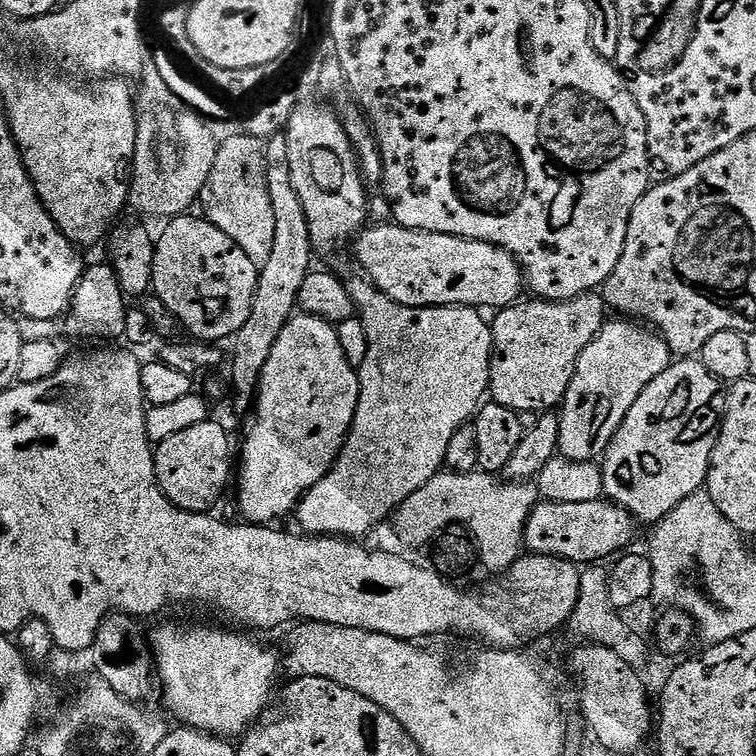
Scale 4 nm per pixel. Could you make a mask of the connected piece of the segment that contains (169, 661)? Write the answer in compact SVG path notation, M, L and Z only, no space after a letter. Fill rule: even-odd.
M160 624L150 632L150 647L159 687L160 684L164 687L164 704L180 719L177 721L200 732L210 732L213 736L240 738L265 715L263 712L267 710L268 703L276 692L276 671L281 671L282 660L266 645L255 644L248 637L251 635L224 628L199 628L196 624Z

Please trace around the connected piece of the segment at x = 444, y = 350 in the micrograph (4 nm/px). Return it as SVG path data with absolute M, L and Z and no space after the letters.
M355 275L343 283L356 307L356 316L366 330L369 348L366 362L358 369L360 397L340 456L322 482L301 498L294 513L294 520L300 523L299 531L309 536L364 538L360 536L374 531L414 494L414 490L426 486L426 482L444 468L450 438L475 417L490 392L492 329L477 309L402 306L378 290L367 276Z

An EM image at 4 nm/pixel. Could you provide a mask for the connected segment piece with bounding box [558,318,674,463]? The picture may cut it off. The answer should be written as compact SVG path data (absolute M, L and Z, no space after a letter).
M609 319L604 329L592 339L590 346L582 350L576 363L574 378L566 390L564 403L558 412L560 418L559 455L576 463L596 462L603 457L618 426L622 426L622 418L626 418L626 414L630 414L630 406L638 402L638 394L642 394L642 390L646 390L646 386L654 382L654 378L658 378L658 374L662 374L674 362L672 351L668 349L668 343L664 341L663 336L631 319L616 319L620 320Z

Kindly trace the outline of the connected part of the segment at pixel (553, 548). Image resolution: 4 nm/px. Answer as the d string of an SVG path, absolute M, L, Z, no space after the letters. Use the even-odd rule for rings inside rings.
M607 498L577 503L544 500L537 503L526 522L524 548L537 556L553 556L585 566L596 564L599 560L611 561L617 554L623 553L629 547L627 544L635 538L636 528L636 517Z

